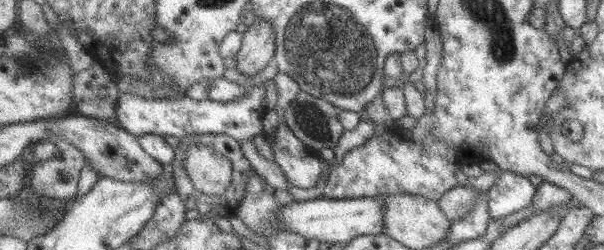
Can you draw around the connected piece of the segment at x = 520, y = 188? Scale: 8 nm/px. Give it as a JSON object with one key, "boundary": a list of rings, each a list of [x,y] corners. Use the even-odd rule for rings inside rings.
{"boundary":[[[501,171],[490,189],[486,191],[488,218],[506,218],[512,213],[529,207],[536,188],[527,177]]]}

